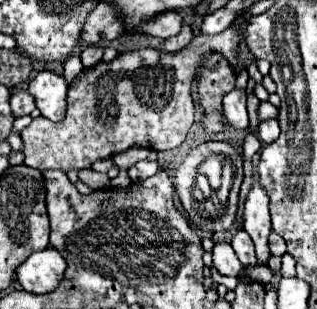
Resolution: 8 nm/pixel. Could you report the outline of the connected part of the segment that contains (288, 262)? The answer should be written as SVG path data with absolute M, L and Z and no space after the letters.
M287 252L282 256L281 274L283 277L294 277L296 275L296 261Z

